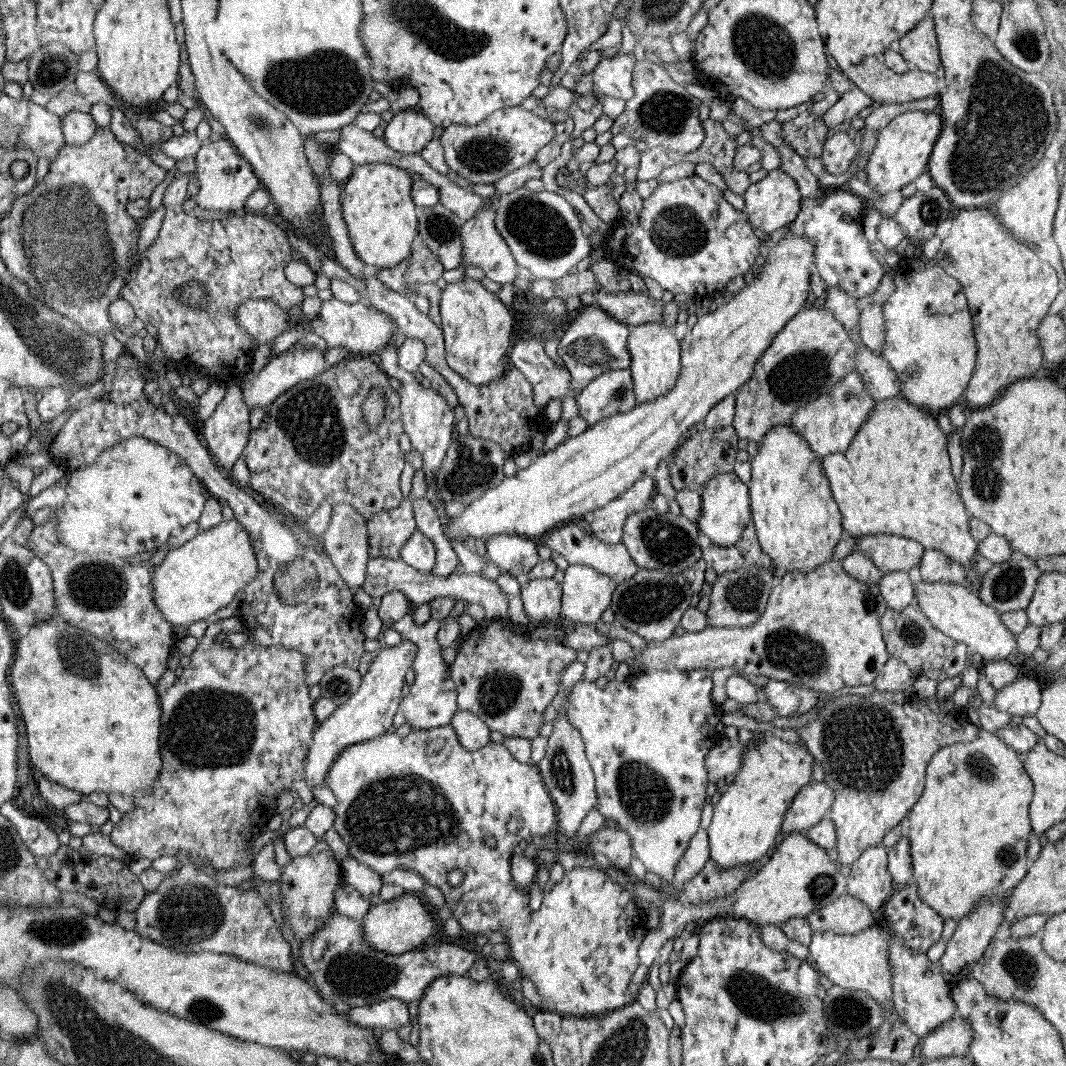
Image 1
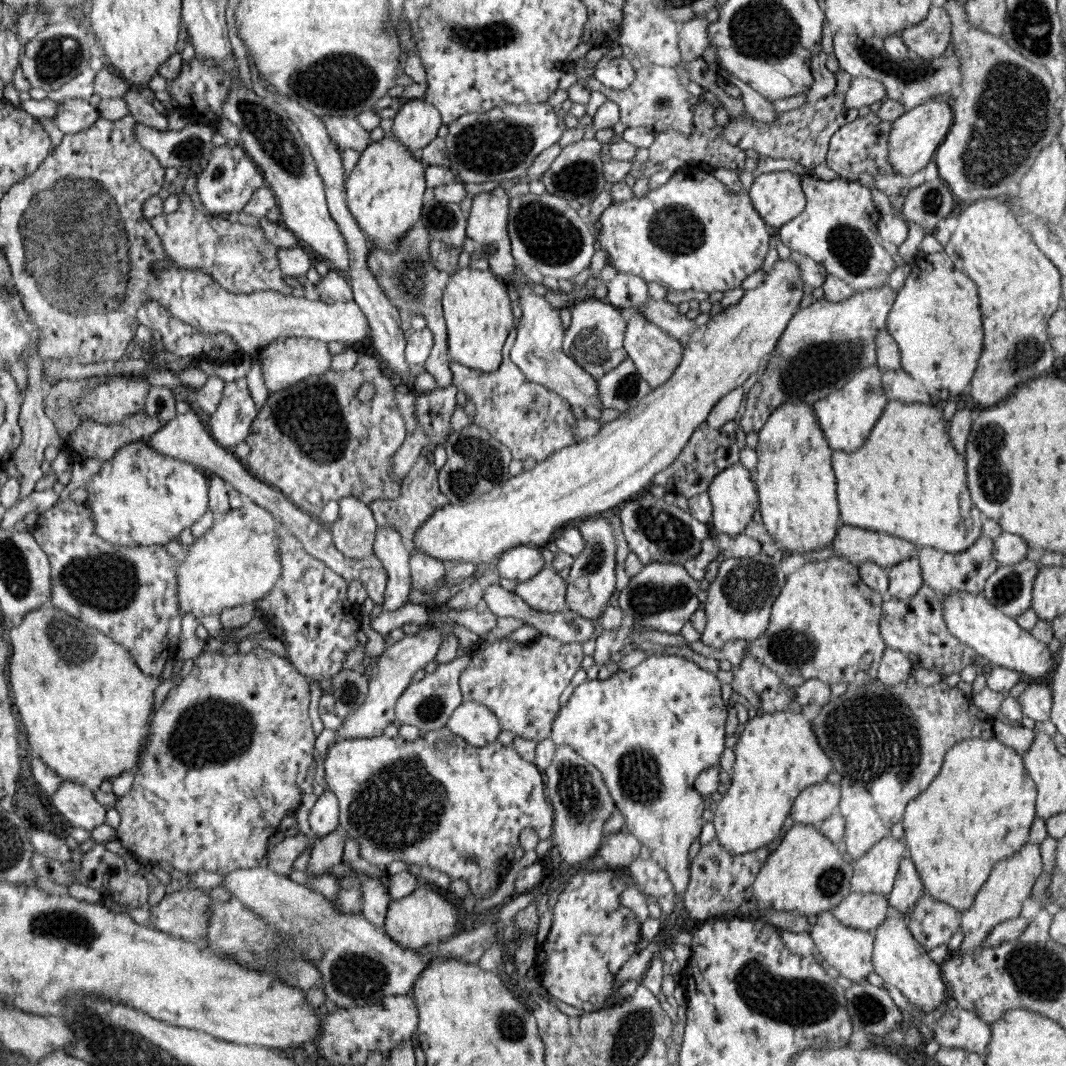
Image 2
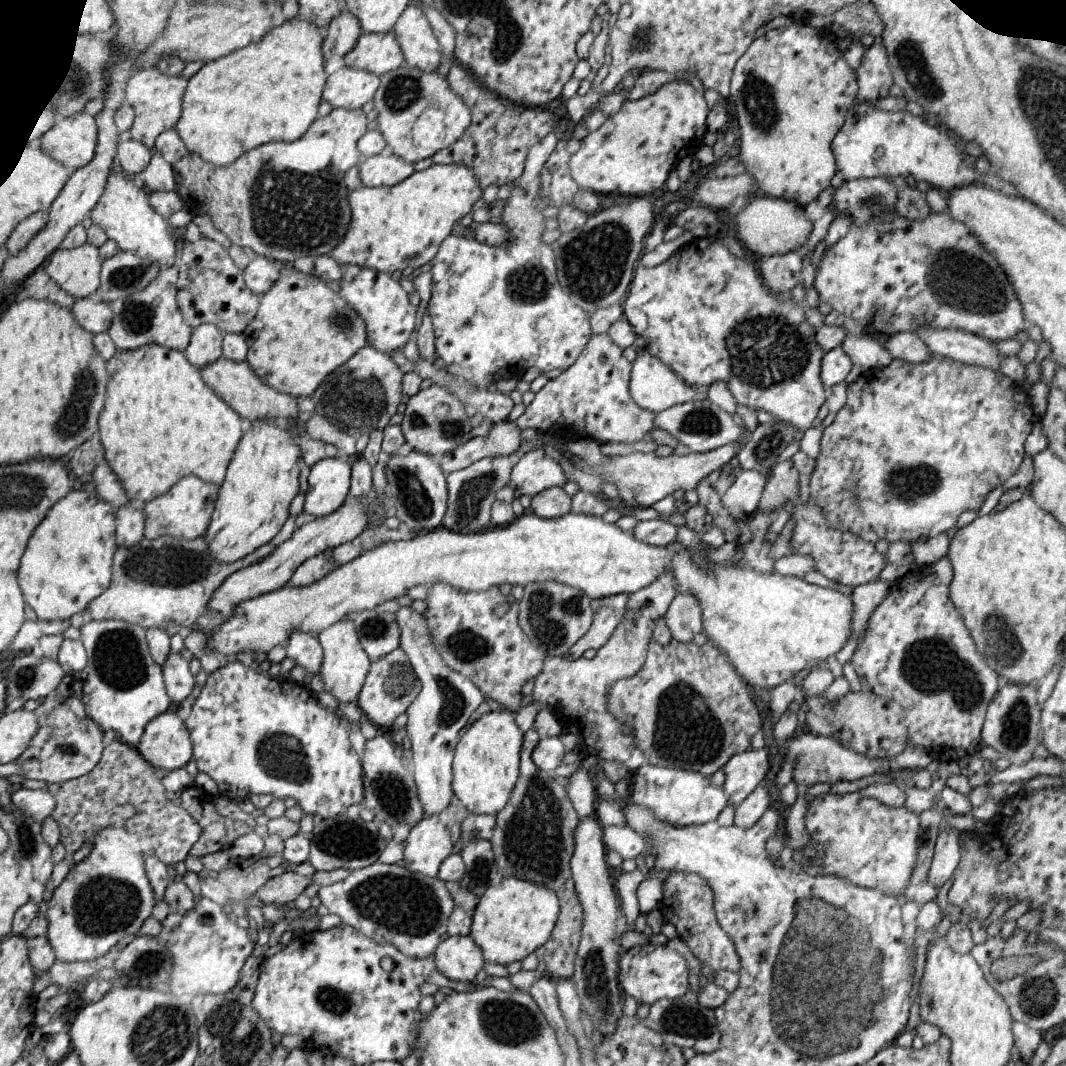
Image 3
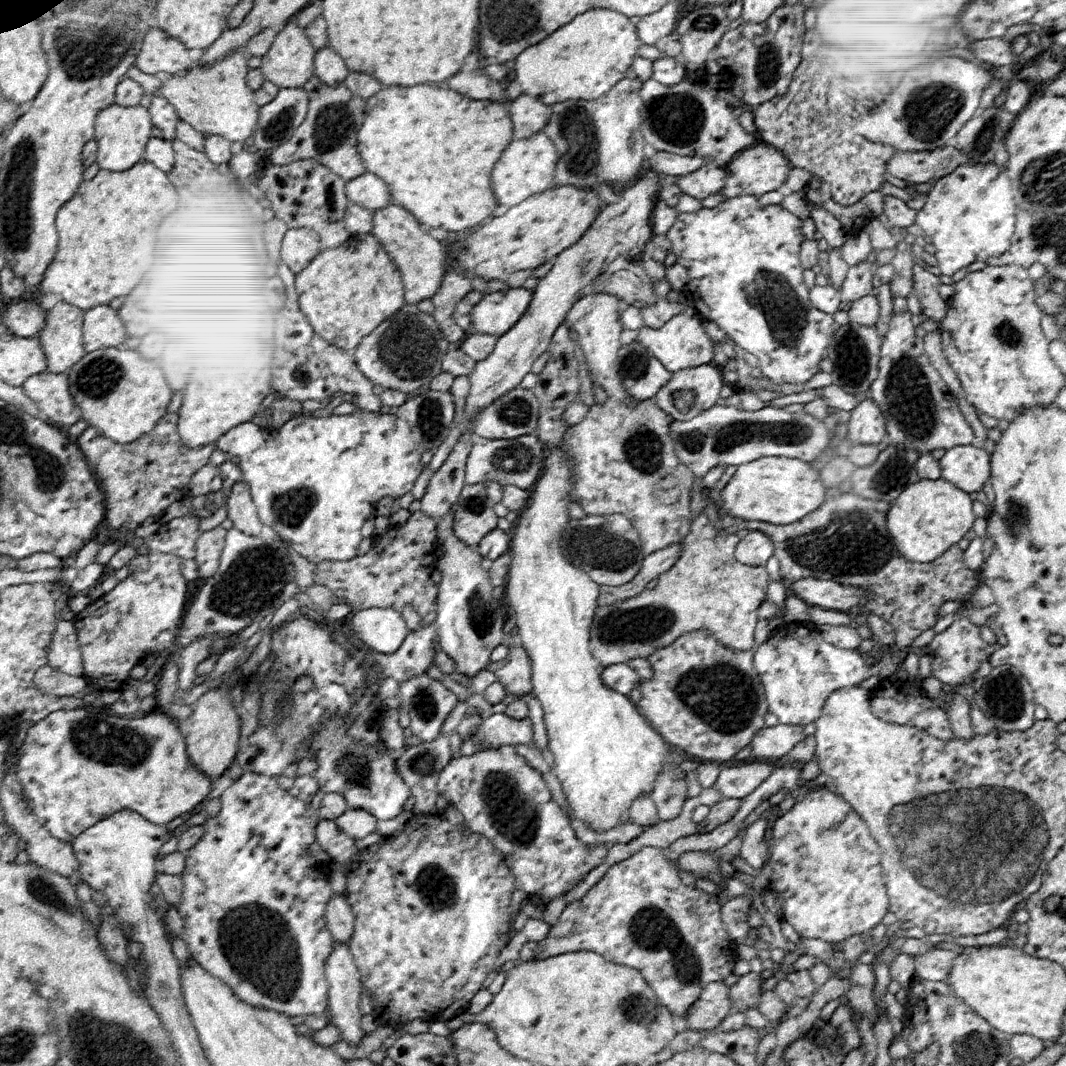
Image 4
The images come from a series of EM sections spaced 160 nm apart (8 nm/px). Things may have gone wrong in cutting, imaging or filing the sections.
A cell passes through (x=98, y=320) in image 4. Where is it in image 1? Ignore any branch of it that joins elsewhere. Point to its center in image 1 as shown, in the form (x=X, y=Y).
(x=870, y=880)

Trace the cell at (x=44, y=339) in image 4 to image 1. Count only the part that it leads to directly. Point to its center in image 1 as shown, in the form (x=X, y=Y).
(x=847, y=915)

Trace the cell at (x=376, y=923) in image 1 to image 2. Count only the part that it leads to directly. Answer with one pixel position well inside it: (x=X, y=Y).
(x=426, y=917)

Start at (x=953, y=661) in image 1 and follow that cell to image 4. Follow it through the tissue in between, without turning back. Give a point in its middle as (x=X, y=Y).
(x=304, y=192)

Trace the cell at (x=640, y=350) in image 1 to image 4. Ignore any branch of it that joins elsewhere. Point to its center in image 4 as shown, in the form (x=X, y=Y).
(x=680, y=343)

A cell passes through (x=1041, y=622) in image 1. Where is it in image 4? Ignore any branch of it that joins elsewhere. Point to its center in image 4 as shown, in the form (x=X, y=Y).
(x=288, y=62)

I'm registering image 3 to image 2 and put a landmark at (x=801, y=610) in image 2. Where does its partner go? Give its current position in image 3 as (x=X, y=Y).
(x=321, y=352)

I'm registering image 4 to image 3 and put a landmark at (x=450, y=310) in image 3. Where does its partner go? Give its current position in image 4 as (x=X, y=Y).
(x=312, y=441)

